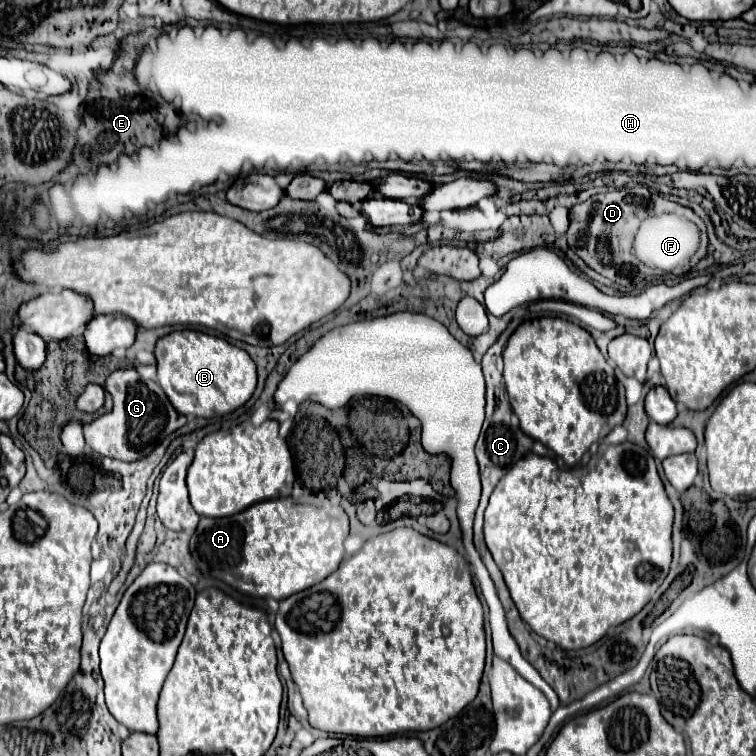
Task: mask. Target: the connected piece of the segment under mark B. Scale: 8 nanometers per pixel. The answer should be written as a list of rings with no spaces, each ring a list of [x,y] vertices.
[[[172,331],[158,339],[156,349],[158,383],[168,395],[174,409],[182,415],[218,417],[242,407],[256,389],[256,365],[250,355],[230,345],[226,339],[200,331]]]

